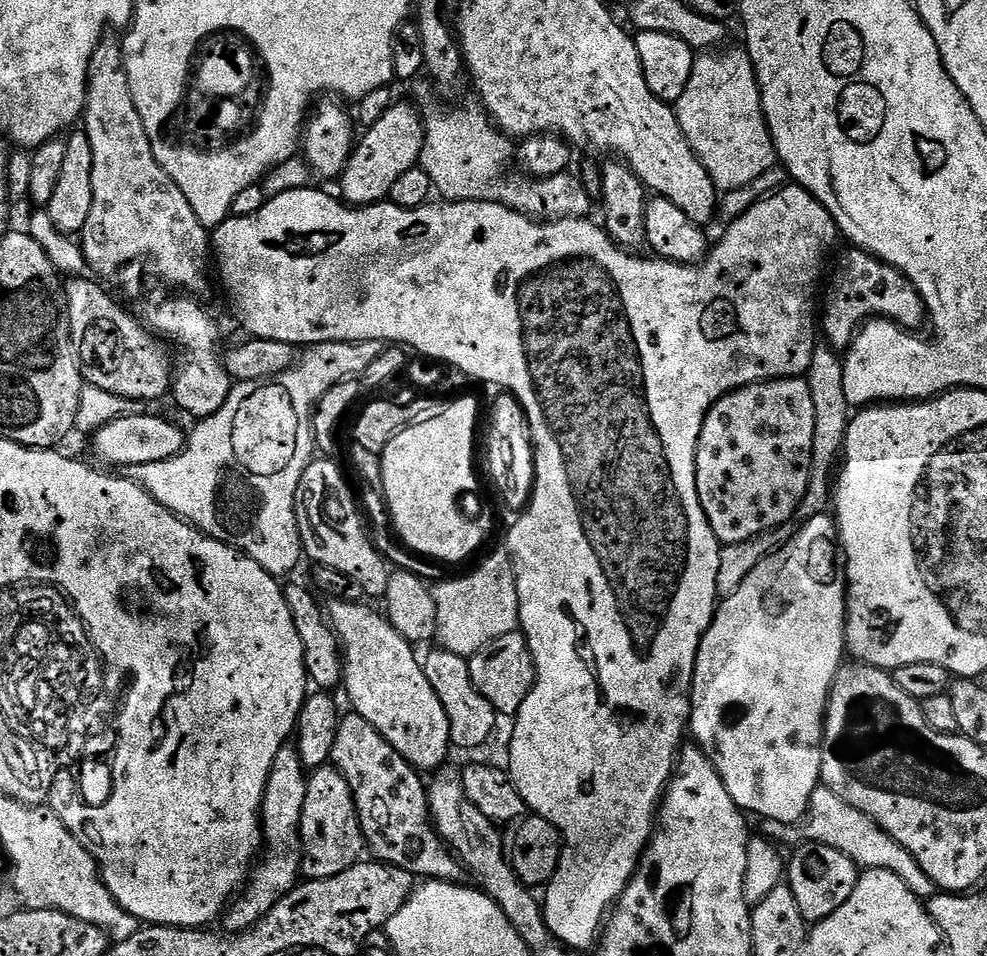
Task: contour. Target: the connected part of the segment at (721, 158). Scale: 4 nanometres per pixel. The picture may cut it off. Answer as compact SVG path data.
M743 47L724 51L708 50L697 55L690 82L686 86L686 94L682 94L682 98L674 105L676 117L682 126L682 134L686 134L698 162L706 166L706 174L710 174L714 186L721 193L750 186L754 178L762 178L766 170L777 167L778 164L776 147L772 135L768 132L768 123L762 110L760 87L756 81L752 60Z

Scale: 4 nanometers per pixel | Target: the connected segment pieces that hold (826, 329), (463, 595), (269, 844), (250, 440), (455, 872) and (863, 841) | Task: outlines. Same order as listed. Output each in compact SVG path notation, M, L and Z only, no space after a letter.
M852 246L840 256L836 269L832 272L832 281L828 284L828 293L822 296L822 336L829 345L837 350L847 349L863 320L871 316L885 316L904 328L916 328L925 323L926 309L916 287L896 268L883 264L869 252L861 252Z
M500 550L486 557L480 568L474 569L469 576L435 585L432 597L438 610L435 639L439 647L454 654L470 658L482 650L482 646L494 642L494 638L502 638L502 634L517 631L520 622L518 586L512 557L507 551Z
M295 743L283 744L274 757L274 766L270 766L270 778L266 782L260 807L262 859L253 867L242 891L227 907L222 917L222 928L225 933L245 932L250 926L257 924L283 896L290 894L292 888L301 883L300 863L304 851L300 845L300 823L302 805L306 803L308 778L309 773Z
M343 340L342 342L326 342L325 344L314 344L307 349L308 352L299 357L298 363L287 368L282 374L271 376L265 380L255 380L254 382L236 382L232 385L232 393L226 398L226 402L222 406L222 410L218 410L212 416L205 416L197 419L196 424L186 436L186 447L174 458L166 458L162 462L150 462L149 464L134 464L130 468L131 479L143 486L148 493L152 495L158 503L164 507L167 512L173 512L182 520L194 525L197 530L206 536L213 536L216 540L220 540L224 544L235 548L237 552L249 556L254 562L258 562L258 566L262 566L262 570L266 570L271 576L277 578L285 578L300 564L300 556L302 560L302 545L300 543L300 531L298 530L298 518L296 517L296 491L298 490L298 482L302 480L302 474L306 470L306 466L312 463L314 453L312 453L312 444L314 448L314 437L312 434L312 414L316 404L326 394L326 390L330 390L334 386L338 386L338 382L353 379L357 374L363 374L366 366L370 366L375 358L381 356L385 349L385 343L381 340Z
M349 711L341 719L330 764L346 778L354 794L367 851L371 855L373 852L377 861L393 864L429 881L463 881L466 876L464 865L436 833L428 808L425 777L406 762L406 758L402 758L402 754L366 722L366 718Z
M821 786L814 790L814 794L810 798L808 815L802 824L803 828L805 834L808 835L805 837L809 841L825 844L846 854L861 869L886 870L890 874L902 878L902 882L906 882L906 886L915 896L931 898L937 895L936 883L930 878L926 878L926 870L922 870L922 866L918 866L918 862L914 862L912 855L901 844L894 842L894 838L890 838L890 834L886 834L870 817L862 814L862 810L850 806L829 788Z

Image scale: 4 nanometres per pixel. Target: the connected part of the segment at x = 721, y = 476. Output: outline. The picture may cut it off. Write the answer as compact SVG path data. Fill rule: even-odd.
M781 378L779 380L766 380L763 384L751 384L745 388L739 388L731 392L713 406L706 414L704 425L698 438L696 447L696 489L702 510L714 530L717 540L721 545L741 544L752 540L756 536L762 536L773 528L780 528L789 523L797 515L802 498L806 494L806 486L810 482L810 470L812 469L812 443L814 442L814 398L810 398L810 386L804 378Z

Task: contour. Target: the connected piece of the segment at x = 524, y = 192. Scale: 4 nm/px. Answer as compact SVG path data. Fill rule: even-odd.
M436 104L424 108L422 119L424 121L424 142L420 155L419 167L430 175L433 189L444 196L445 201L454 200L493 200L496 204L504 204L513 208L515 212L521 212L524 216L533 217L541 222L559 220L561 218L584 218L594 204L594 197L588 193L586 186L580 181L579 175L571 171L563 172L550 178L537 180L527 174L520 176L508 176L508 163L514 160L514 144L505 136L487 112L476 108L456 108L446 110Z

